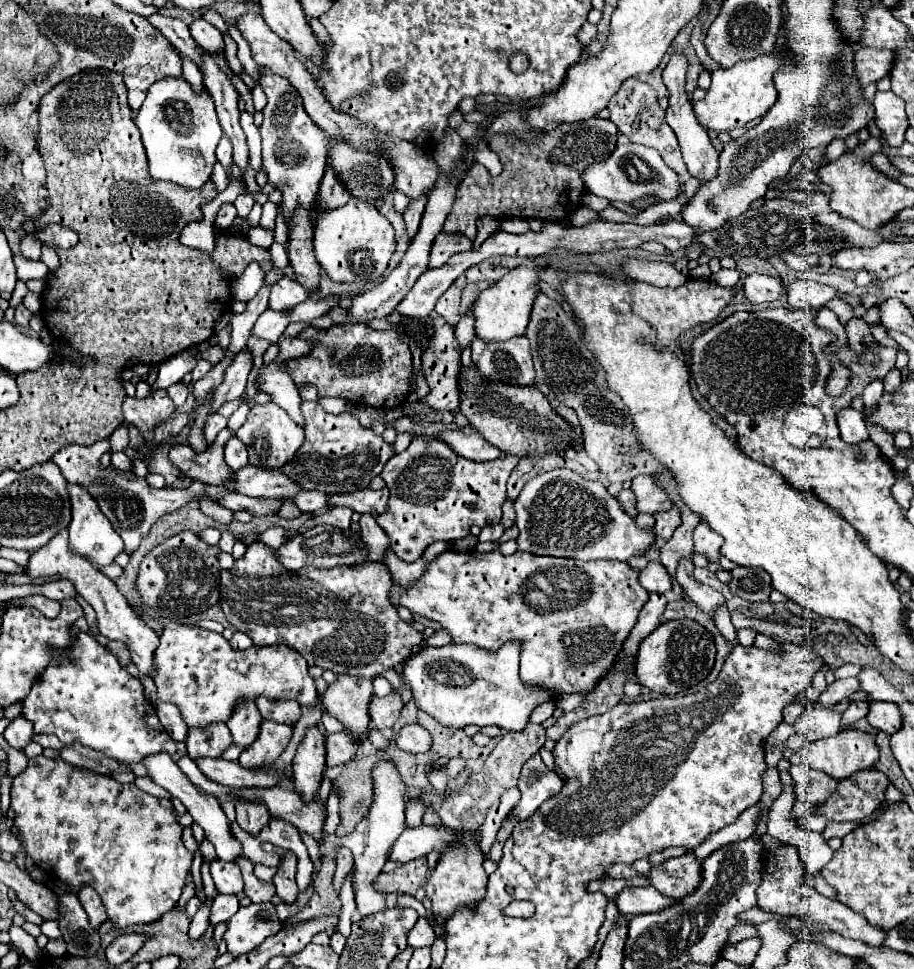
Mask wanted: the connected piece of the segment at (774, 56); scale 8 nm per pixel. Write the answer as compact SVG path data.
M782 42L776 44L772 52L758 56L756 60L742 60L728 70L720 68L712 72L712 86L708 88L706 98L692 104L698 122L704 128L712 128L714 132L730 132L734 128L744 128L754 118L762 118L764 112L768 112L768 108L776 102L774 74L786 62L792 64L792 54L788 52L788 46Z

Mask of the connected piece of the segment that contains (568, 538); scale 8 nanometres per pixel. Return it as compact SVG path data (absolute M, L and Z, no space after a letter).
M550 470L532 478L516 498L514 510L520 530L518 550L530 554L626 562L630 556L644 554L654 542L650 532L640 530L630 516L624 516L618 500L600 482L584 480L572 470Z

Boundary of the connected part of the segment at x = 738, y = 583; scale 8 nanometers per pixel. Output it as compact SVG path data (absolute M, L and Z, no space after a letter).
M736 566L732 572L732 580L728 584L728 588L732 590L732 594L748 600L748 602L768 602L770 592L772 592L772 584L770 584L770 576L760 570L760 568L744 568L744 566Z

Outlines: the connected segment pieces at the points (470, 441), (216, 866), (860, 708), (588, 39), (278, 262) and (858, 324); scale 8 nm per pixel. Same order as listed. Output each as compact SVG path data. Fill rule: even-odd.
M444 430L434 434L432 438L440 438L442 442L446 442L456 454L474 460L474 462L488 462L488 460L496 460L502 452L498 448L494 448L492 444L488 444L478 432L472 434L462 434L458 430Z
M212 860L210 874L220 894L238 894L244 888L240 868L234 864L228 864L224 860Z
M852 700L850 706L846 708L846 712L842 714L842 726L848 728L856 720L866 718L866 714L868 714L868 700Z
M586 22L586 24L582 26L582 30L578 32L578 40L580 40L586 48L588 48L596 38L598 38L598 30L596 30L596 26L592 26L592 24L588 24L588 22Z
M272 244L268 248L270 256L272 256L272 270L284 270L288 266L288 254L286 254L286 248L282 244Z
M852 318L852 320L846 324L846 334L848 334L850 342L856 344L856 342L860 342L862 338L866 338L866 336L872 334L872 324L864 322L862 318Z

